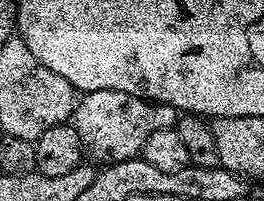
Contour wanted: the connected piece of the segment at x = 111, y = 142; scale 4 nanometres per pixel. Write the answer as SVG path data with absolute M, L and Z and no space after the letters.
M96 90L85 93L75 103L72 123L80 134L82 150L87 161L98 166L133 160L141 153L152 130L173 128L180 113L170 104L156 104L120 90Z

